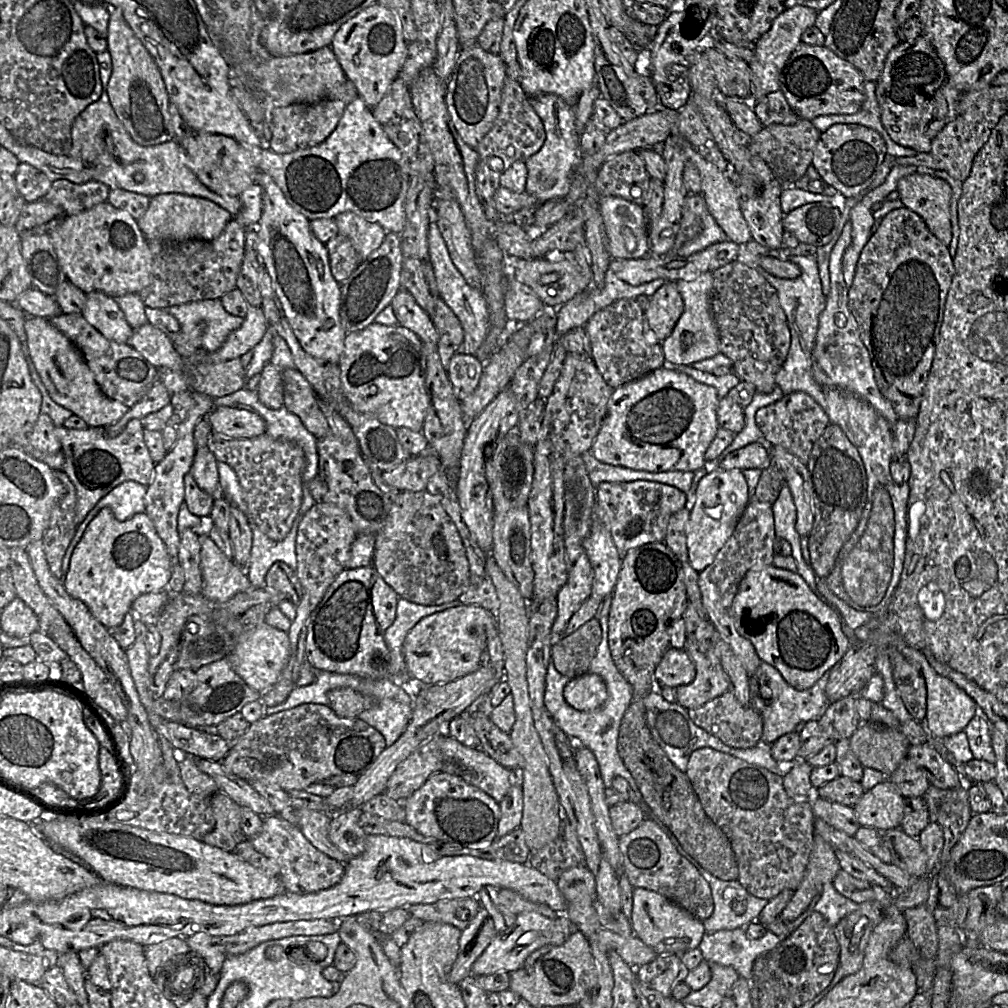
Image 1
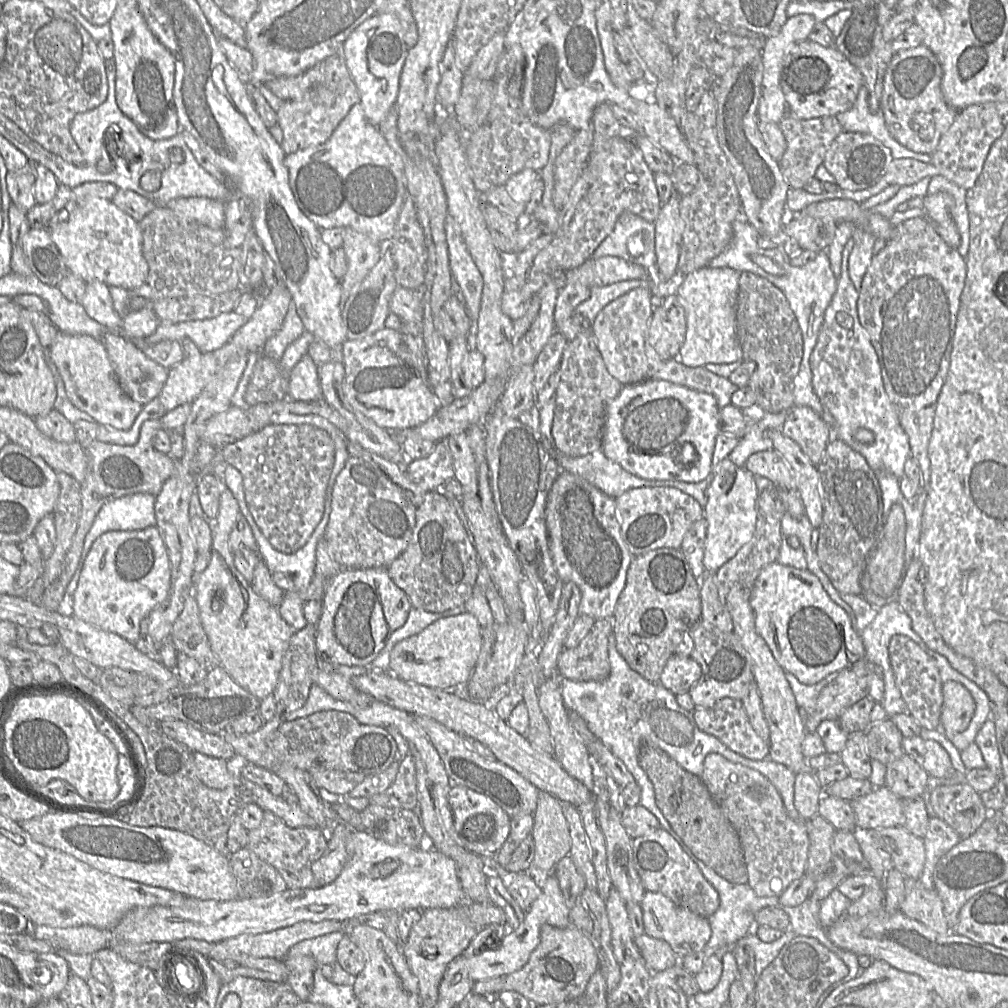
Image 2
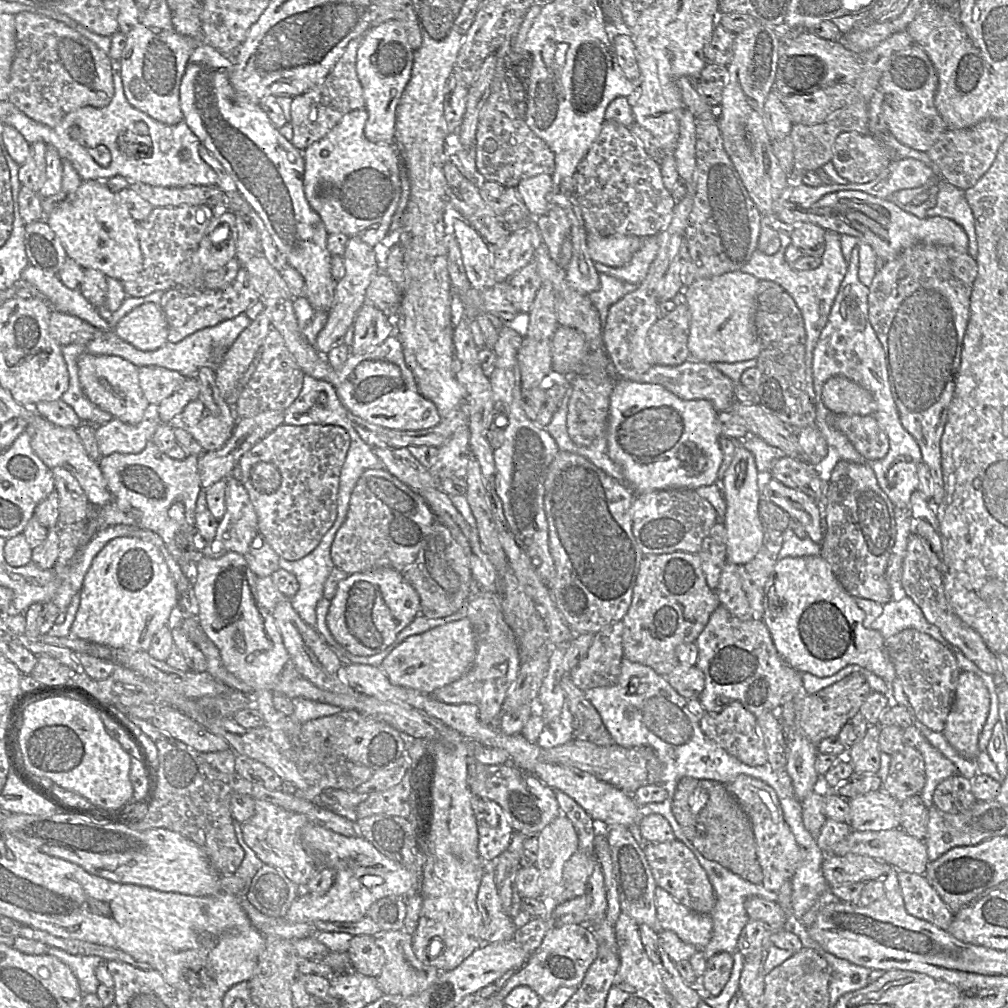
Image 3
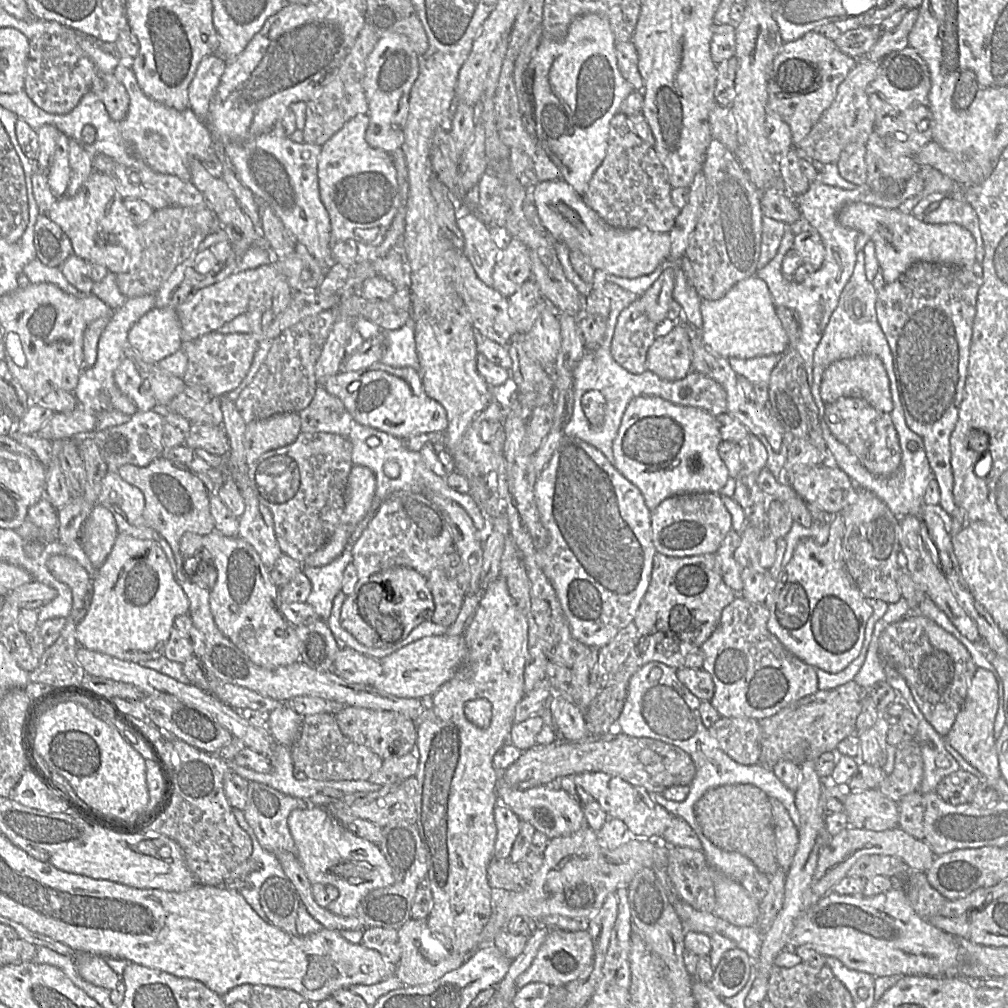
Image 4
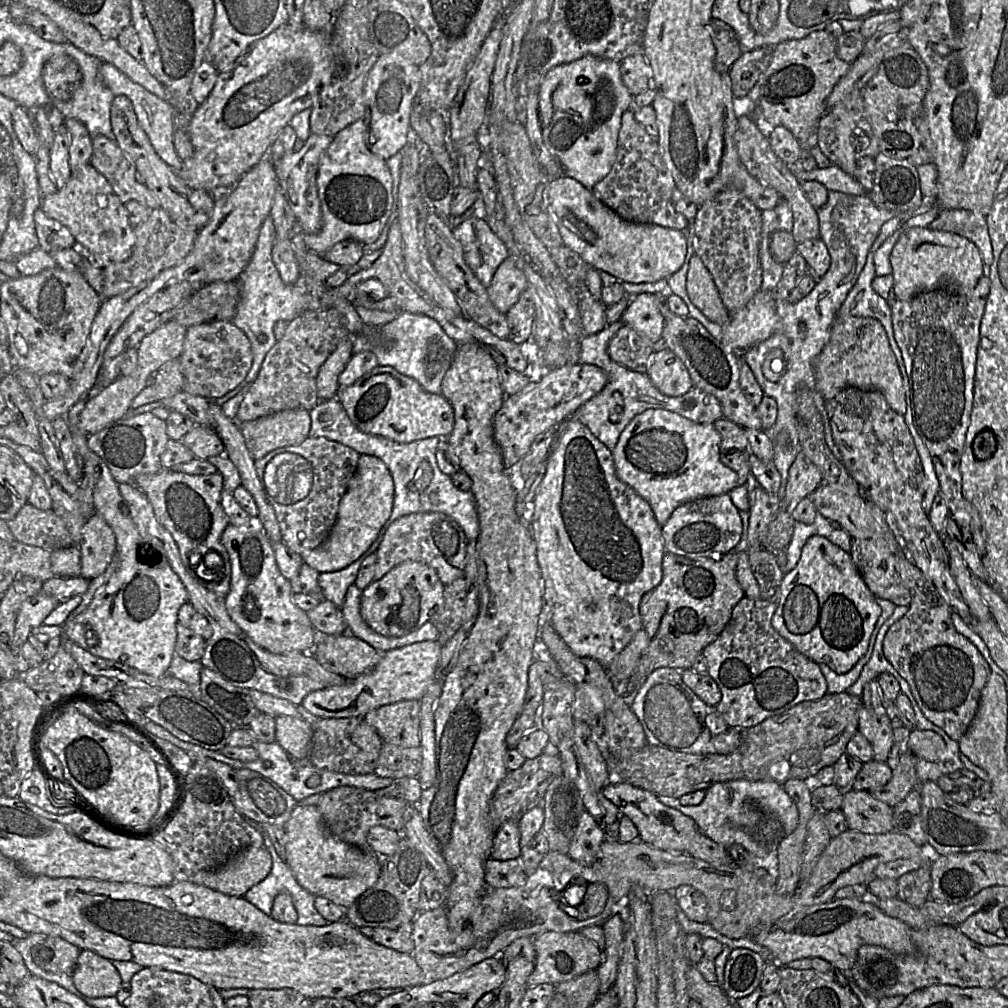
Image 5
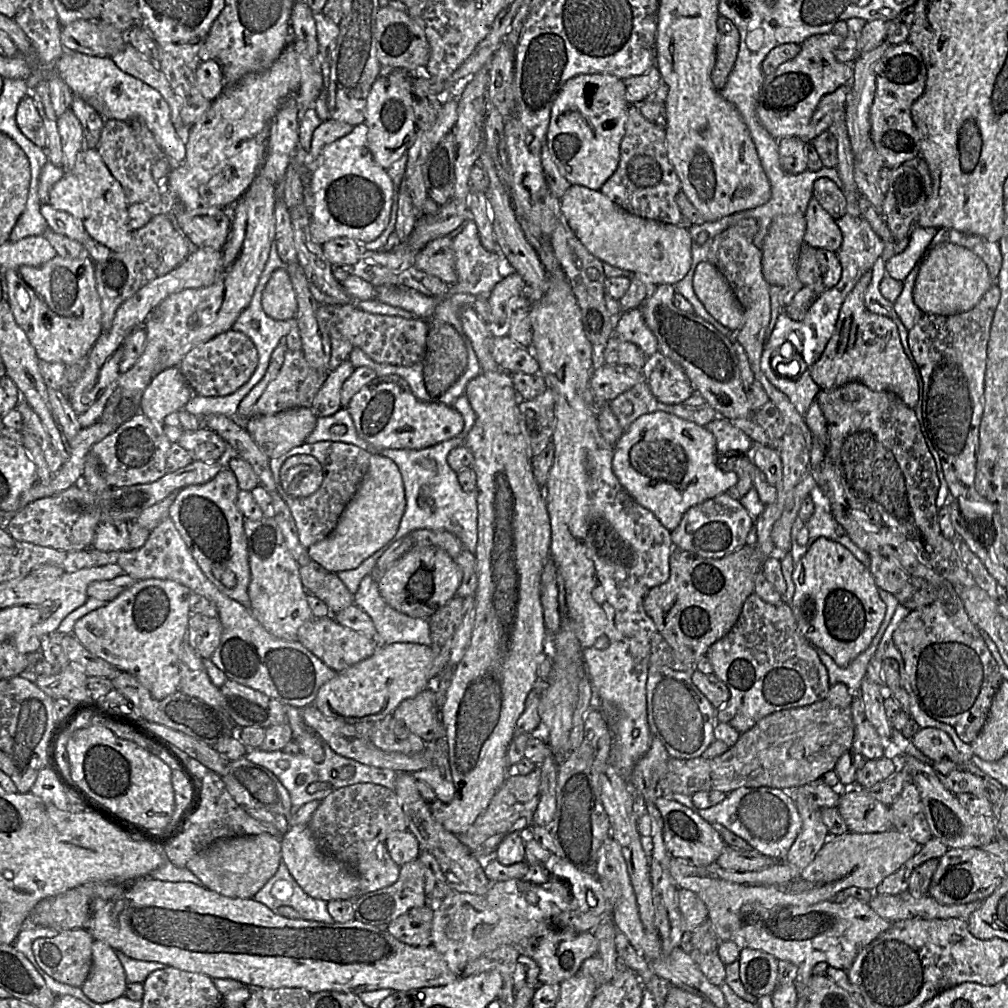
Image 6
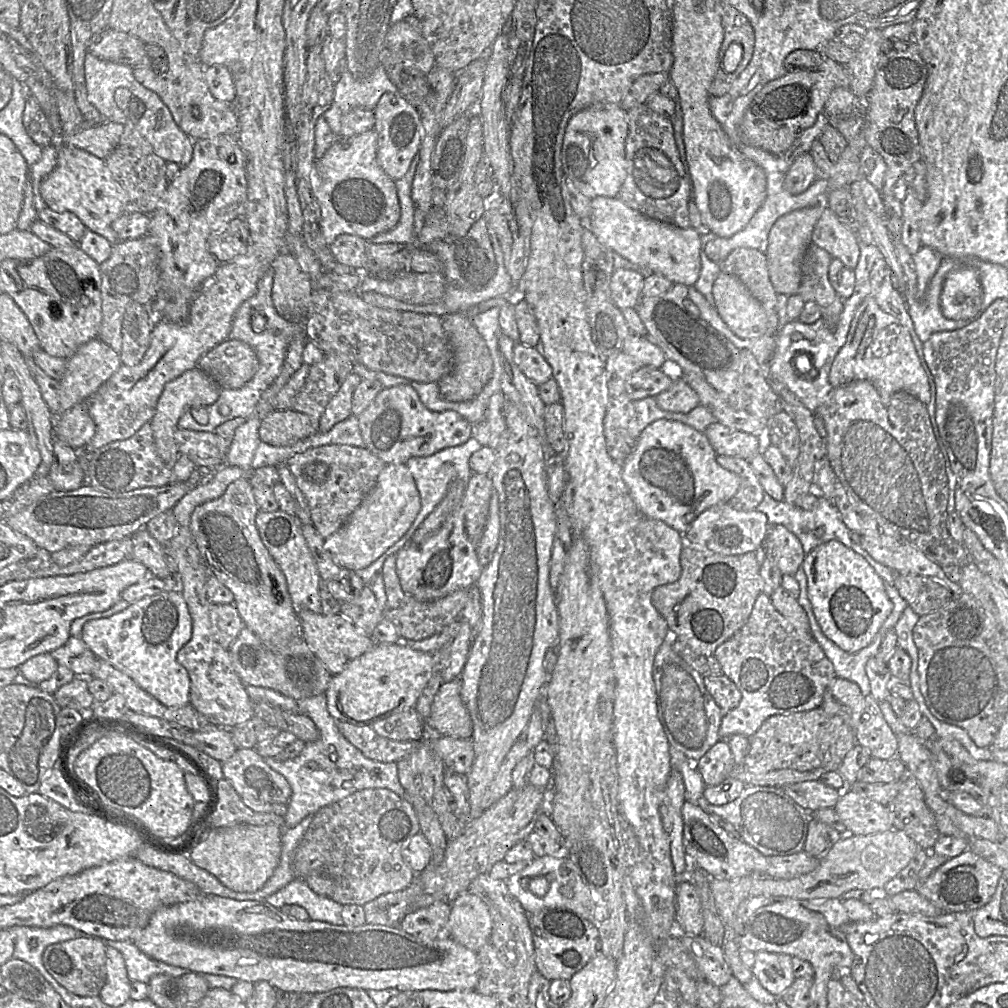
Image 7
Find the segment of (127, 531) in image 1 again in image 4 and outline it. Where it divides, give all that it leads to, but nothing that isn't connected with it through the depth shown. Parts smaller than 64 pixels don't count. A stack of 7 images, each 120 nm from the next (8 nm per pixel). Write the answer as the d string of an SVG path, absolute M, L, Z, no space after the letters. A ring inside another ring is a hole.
M119 533L105 562L96 570L92 597L84 618L76 625L78 646L138 664L163 656L174 620L188 613L189 600L178 584L161 546L151 540Z

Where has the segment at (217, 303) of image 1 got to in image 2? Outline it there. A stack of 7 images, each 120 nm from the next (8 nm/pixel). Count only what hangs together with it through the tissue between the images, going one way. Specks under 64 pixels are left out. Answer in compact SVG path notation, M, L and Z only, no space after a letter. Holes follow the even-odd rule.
M234 311L217 317L180 323L159 322L154 334L144 339L144 344L156 344L164 340L180 341L189 338L201 353L221 348L247 319Z

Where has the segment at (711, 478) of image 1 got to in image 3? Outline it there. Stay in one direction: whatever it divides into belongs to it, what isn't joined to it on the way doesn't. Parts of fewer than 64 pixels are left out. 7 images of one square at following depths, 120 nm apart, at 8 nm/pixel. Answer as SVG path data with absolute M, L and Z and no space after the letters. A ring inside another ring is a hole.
M741 445L736 450L724 478L720 481L727 505L724 520L727 563L735 566L744 565L751 561L763 544L766 531L759 515L759 504L762 495L758 475L759 471L754 455Z

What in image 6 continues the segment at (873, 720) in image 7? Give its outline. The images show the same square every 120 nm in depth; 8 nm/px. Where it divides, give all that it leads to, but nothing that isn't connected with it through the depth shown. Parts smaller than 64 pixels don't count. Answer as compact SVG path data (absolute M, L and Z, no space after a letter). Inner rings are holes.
M860 696L854 697L850 709L855 730L852 750L862 754L866 760L879 759L888 755L888 743L868 720L865 705Z

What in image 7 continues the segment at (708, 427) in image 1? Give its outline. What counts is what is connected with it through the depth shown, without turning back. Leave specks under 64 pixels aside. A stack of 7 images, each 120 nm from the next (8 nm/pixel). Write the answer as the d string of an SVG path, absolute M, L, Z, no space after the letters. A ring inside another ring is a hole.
M659 419L641 431L635 449L622 465L622 479L644 516L660 520L684 534L702 512L713 506L728 503L739 489L739 476L718 465L716 456L703 432L678 421Z

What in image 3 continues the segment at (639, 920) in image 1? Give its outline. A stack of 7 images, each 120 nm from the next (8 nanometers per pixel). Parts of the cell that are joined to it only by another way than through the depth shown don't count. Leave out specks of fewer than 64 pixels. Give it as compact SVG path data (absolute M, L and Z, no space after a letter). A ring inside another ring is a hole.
M659 887L655 892L655 903L661 931L672 931L683 942L705 949L713 936L711 915L691 911Z

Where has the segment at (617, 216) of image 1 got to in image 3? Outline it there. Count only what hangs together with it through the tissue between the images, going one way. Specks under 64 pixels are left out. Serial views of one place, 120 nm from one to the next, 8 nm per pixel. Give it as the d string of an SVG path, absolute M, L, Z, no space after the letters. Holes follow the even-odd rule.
M657 235L643 237L641 247L634 253L629 263L621 267L611 267L594 262L595 268L600 274L606 274L619 280L640 285L646 278L658 249L659 240Z

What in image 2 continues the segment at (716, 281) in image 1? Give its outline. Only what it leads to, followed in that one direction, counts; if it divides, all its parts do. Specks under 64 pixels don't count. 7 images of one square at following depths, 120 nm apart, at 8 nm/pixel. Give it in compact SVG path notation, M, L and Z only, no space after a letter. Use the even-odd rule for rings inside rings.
M748 271L741 272L739 277L736 336L743 352L742 361L751 361L756 364L756 369L747 386L755 394L756 405L767 413L787 412L795 405L793 381L799 372L803 358L804 336L784 293L769 280Z

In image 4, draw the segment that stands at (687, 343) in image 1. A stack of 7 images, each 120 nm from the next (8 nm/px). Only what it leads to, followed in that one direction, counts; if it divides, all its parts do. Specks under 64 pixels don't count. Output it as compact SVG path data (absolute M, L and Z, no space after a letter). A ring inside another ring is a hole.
M756 275L736 283L718 300L701 300L702 338L715 355L750 359L781 354L788 348L788 336L776 313L767 283Z

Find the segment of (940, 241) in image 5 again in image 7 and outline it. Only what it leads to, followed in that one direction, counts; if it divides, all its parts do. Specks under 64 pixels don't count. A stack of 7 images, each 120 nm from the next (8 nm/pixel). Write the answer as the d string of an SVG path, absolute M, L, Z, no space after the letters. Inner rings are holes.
M969 266L947 273L940 295L943 316L951 320L975 319L983 300L982 285L977 271Z

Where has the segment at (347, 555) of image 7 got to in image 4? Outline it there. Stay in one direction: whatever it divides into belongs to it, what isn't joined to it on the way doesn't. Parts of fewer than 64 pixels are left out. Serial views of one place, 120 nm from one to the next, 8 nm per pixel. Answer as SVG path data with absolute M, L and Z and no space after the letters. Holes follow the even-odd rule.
M362 465L352 467L348 476L345 491L345 506L340 523L330 540L318 551L305 559L305 564L310 567L322 567L339 557L361 534L370 515L376 509L375 502L376 478L371 469Z

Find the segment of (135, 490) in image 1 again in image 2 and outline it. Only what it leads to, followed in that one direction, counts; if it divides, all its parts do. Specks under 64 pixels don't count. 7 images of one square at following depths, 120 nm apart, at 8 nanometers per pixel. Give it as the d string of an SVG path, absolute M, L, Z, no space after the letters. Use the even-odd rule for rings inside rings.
M136 493L106 503L98 512L85 537L79 565L66 587L65 599L71 599L74 594L84 560L99 536L109 531L142 530L150 526L156 526L155 496Z

